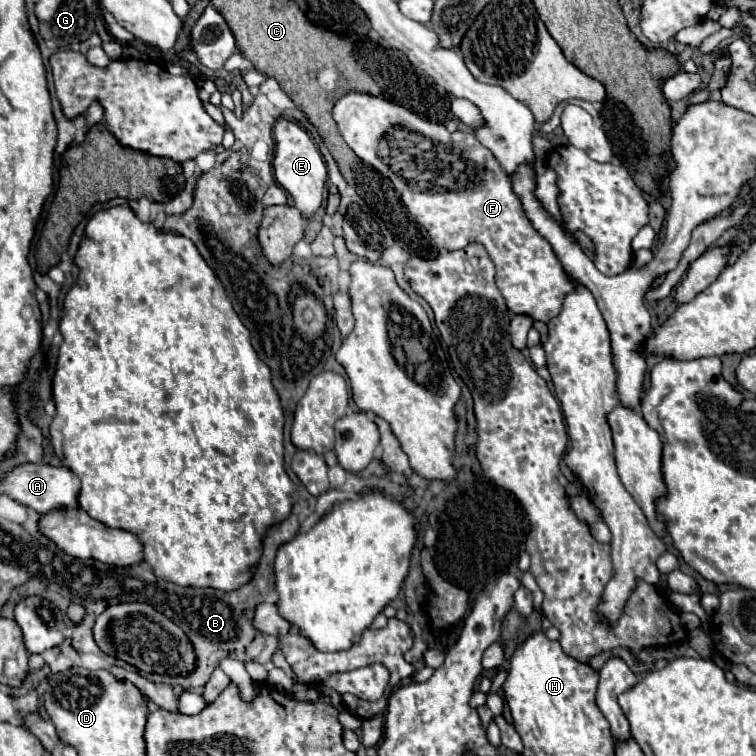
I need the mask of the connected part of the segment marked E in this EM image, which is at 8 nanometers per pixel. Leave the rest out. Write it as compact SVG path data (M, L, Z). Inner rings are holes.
M280 119L274 125L274 143L276 143L276 153L274 153L274 177L278 185L290 193L294 207L302 213L304 219L312 217L316 209L322 205L322 191L328 181L328 169L326 163L316 147L316 143L310 139L310 135L294 121Z

